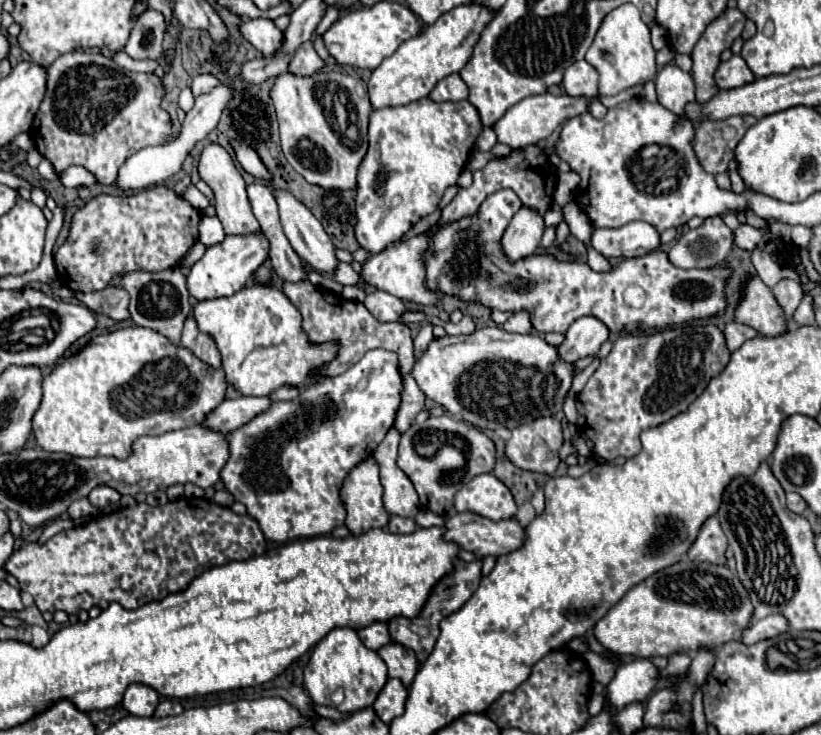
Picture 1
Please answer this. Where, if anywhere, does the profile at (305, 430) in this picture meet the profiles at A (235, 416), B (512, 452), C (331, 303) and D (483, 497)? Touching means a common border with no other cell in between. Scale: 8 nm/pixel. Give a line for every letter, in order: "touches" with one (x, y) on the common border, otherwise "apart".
A: touches (250, 419)
B: apart
C: touches (364, 354)
D: apart

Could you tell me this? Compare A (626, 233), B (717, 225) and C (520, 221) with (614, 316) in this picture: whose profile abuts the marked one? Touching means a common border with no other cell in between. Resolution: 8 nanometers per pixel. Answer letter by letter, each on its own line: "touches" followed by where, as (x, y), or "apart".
A: touches (642, 255)
B: touches (685, 268)
C: touches (500, 243)

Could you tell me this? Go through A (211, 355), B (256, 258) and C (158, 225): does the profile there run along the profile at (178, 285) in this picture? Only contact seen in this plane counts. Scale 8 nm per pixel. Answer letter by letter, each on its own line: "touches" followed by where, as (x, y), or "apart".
A: touches (183, 328)
B: touches (188, 289)
C: touches (142, 270)

